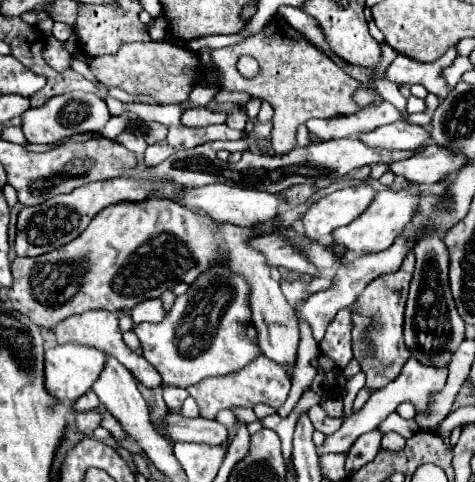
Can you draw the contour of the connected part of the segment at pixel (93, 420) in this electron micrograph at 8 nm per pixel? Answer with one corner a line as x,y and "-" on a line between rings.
90,410
90,412
82,412
82,414
76,414
76,428
80,434
92,434
92,430
100,424
100,414

